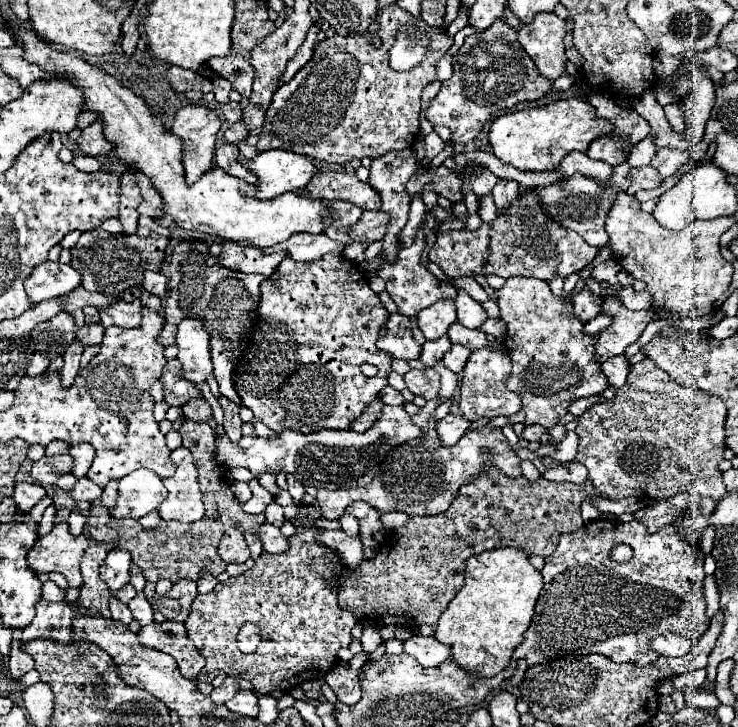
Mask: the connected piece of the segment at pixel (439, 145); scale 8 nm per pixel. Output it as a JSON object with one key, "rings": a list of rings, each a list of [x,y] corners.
{"rings":[[[438,133],[426,135],[426,137],[424,137],[424,143],[426,143],[426,157],[428,157],[428,159],[434,159],[434,157],[446,147],[446,143],[440,139]]]}

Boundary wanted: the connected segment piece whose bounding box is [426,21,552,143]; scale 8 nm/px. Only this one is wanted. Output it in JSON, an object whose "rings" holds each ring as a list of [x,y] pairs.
{"rings":[[[496,21],[492,27],[466,37],[464,45],[454,55],[454,73],[430,101],[426,119],[432,125],[446,125],[452,131],[450,141],[468,143],[482,131],[492,115],[498,115],[516,103],[544,97],[550,85],[548,79],[538,75],[534,63],[518,43],[516,29],[504,21]]]}

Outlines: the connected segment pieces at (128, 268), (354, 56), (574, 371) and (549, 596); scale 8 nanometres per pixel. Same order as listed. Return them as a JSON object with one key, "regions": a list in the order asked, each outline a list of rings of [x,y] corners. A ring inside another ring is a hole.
{"regions":[[[[140,217],[138,231],[132,235],[114,235],[96,227],[84,231],[78,243],[70,249],[70,265],[82,273],[82,287],[94,293],[120,295],[124,289],[142,283],[142,273],[146,269],[158,271],[164,259],[164,251],[170,239],[170,231],[160,227],[152,217]]],[[[392,3],[380,15],[378,35],[382,37],[382,45],[366,43],[360,35],[334,35],[320,41],[308,65],[290,83],[276,89],[256,149],[260,153],[266,149],[286,149],[332,165],[344,165],[352,159],[376,159],[392,149],[412,147],[414,137],[420,135],[420,93],[428,83],[436,81],[436,61],[454,43],[446,33],[426,23],[416,25],[430,35],[432,45],[426,59],[408,73],[390,69],[388,49],[394,43],[394,35],[402,25],[414,25],[412,19],[408,11]]],[[[508,277],[504,287],[496,289],[500,319],[506,323],[506,351],[512,359],[512,373],[506,387],[522,399],[526,413],[524,425],[542,425],[552,429],[568,413],[572,401],[598,395],[608,387],[600,363],[592,361],[596,337],[586,337],[584,325],[572,313],[568,297],[552,295],[546,281],[534,277]]],[[[606,517],[590,521],[574,533],[562,533],[556,551],[546,557],[542,577],[544,577],[544,589],[538,597],[536,615],[528,629],[534,627],[538,631],[542,629],[544,639],[540,639],[540,647],[536,651],[532,649],[528,665],[538,665],[542,661],[570,657],[570,655],[590,655],[590,653],[606,655],[616,663],[630,661],[636,665],[650,665],[658,657],[658,653],[650,649],[648,639],[666,631],[674,631],[684,637],[696,639],[710,625],[710,619],[706,617],[706,603],[702,589],[706,577],[704,553],[692,547],[686,539],[682,539],[676,527],[672,525],[664,525],[656,533],[646,533],[646,527],[636,519],[630,523]],[[618,543],[626,543],[634,549],[634,557],[628,563],[620,565],[610,561],[610,549]]]]}

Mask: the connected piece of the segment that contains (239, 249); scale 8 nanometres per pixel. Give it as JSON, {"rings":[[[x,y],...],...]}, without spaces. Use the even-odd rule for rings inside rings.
{"rings":[[[232,241],[224,243],[224,251],[220,253],[220,263],[228,269],[240,271],[240,273],[260,273],[270,277],[272,271],[280,265],[280,261],[286,257],[284,251],[266,255],[258,247],[250,245],[238,245]]]}

